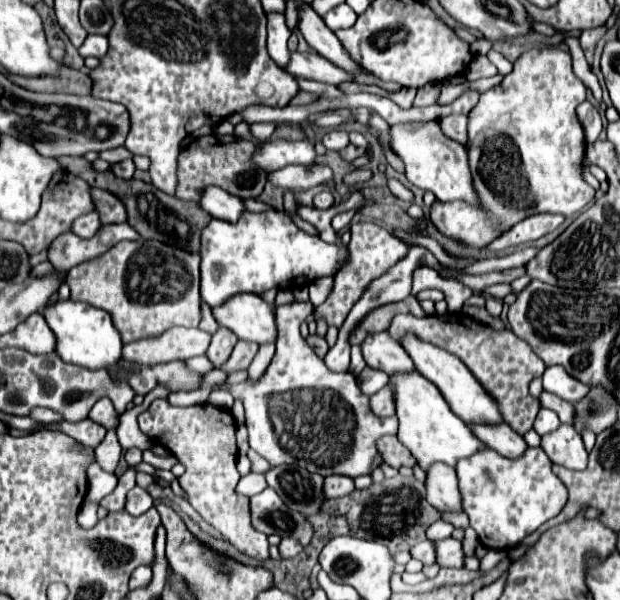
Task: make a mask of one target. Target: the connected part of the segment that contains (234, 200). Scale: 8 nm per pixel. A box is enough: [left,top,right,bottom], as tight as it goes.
[199,187,245,223]

